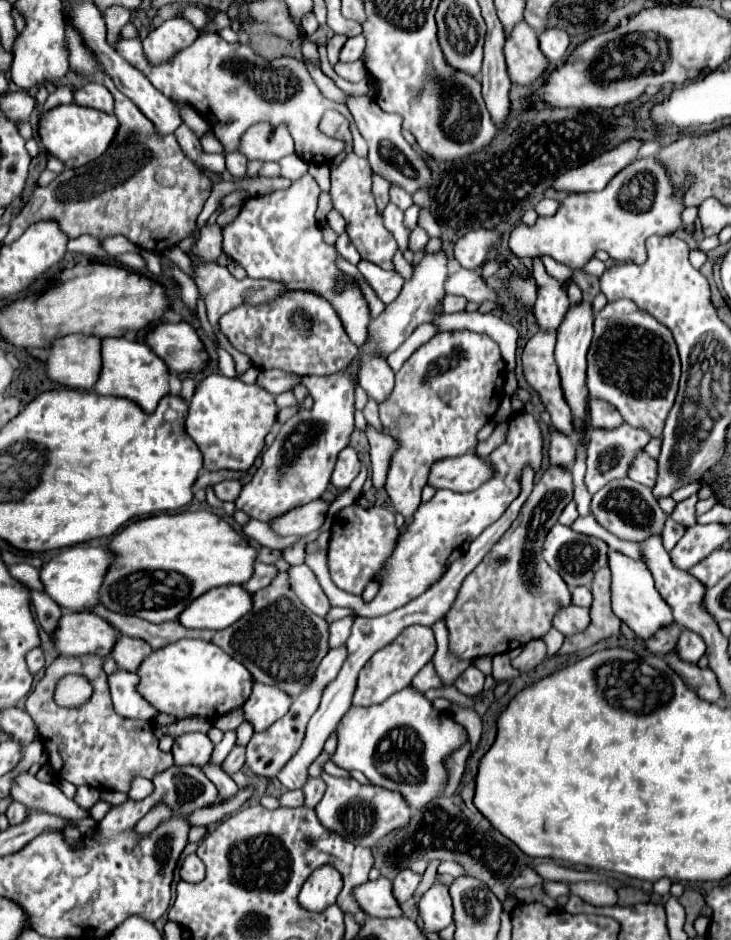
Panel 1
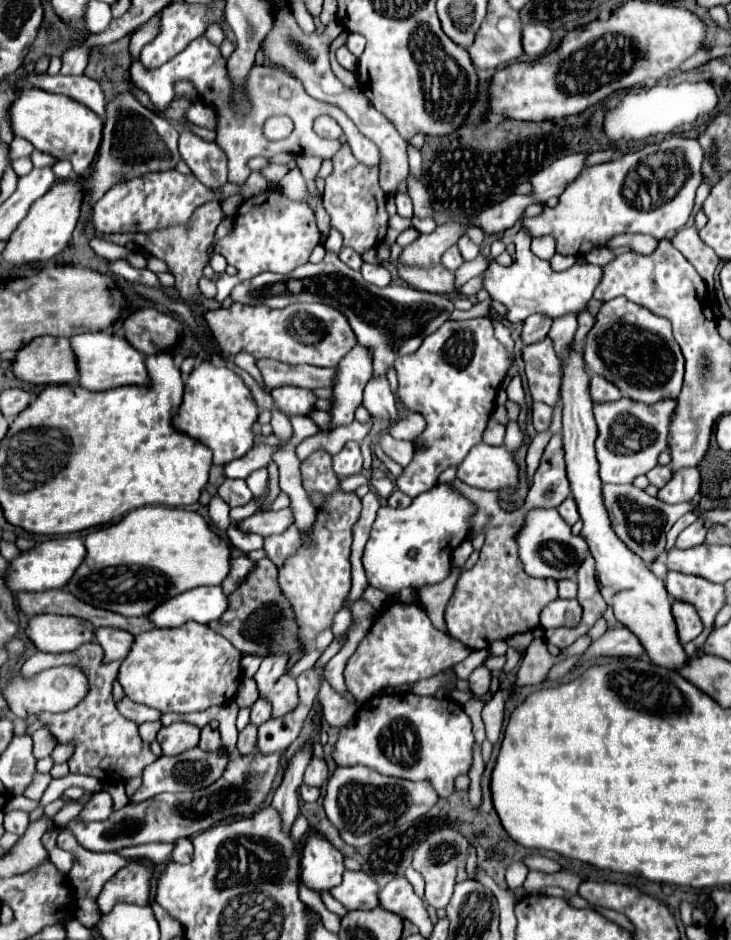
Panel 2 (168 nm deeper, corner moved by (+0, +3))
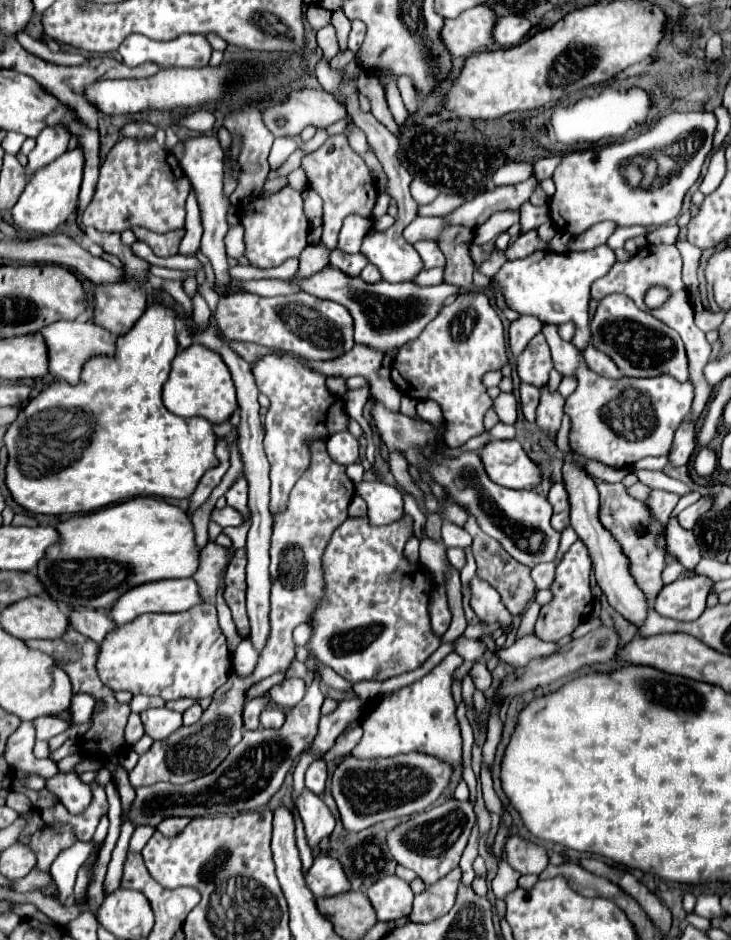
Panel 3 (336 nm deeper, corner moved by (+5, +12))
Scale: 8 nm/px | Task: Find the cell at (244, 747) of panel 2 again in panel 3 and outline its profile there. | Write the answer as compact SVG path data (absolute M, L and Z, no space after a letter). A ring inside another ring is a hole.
M261 696L261 698L255 698L251 702L245 704L245 710L243 710L243 728L245 730L255 730L259 728L259 714L263 712L265 708L265 700L267 696Z

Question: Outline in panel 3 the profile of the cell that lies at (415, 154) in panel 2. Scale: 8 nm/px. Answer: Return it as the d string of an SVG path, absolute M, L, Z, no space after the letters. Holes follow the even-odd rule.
M389 80L389 82L387 82L387 86L385 86L385 96L387 96L387 104L389 104L389 110L391 110L393 118L395 118L395 122L397 122L399 126L403 126L403 124L407 122L409 114L407 114L405 106L403 106L403 100L401 100L401 96L399 96L399 90L397 90L395 80Z

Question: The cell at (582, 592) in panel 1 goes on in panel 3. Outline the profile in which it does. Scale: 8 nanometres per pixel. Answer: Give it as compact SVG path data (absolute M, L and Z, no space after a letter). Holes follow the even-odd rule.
M549 562L549 564L537 564L533 570L531 570L531 576L537 584L537 588L551 588L553 580L555 580L555 564Z

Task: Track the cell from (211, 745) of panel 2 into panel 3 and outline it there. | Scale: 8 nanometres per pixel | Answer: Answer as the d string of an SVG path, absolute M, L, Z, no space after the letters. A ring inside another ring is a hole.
M195 704L195 706L191 706L189 710L183 712L183 724L185 724L185 726L191 726L191 724L199 722L201 716L203 716L203 708L201 708L199 704Z

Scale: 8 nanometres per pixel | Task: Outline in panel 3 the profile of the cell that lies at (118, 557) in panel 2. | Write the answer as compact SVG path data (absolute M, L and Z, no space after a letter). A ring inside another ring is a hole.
M131 498L93 514L77 514L57 526L61 542L47 550L35 574L49 598L61 606L111 608L123 592L167 578L189 578L199 568L201 548L195 542L187 510L159 498Z

